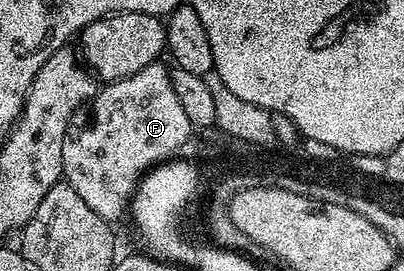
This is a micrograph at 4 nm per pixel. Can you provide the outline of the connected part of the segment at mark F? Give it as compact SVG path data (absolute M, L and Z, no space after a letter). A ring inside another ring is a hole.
M152 62L131 76L104 83L93 98L92 102L99 106L109 102L109 112L115 112L115 128L121 132L121 158L109 158L109 174L95 174L91 170L99 168L95 158L63 158L64 181L107 223L117 224L121 217L126 217L137 184L146 171L158 163L176 159L195 134L183 104L179 104L179 96L175 96L170 67L163 63Z

